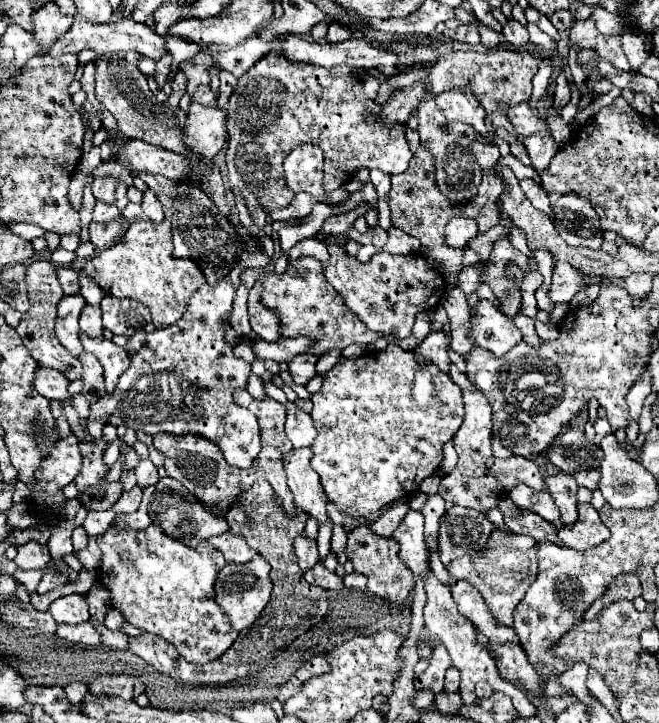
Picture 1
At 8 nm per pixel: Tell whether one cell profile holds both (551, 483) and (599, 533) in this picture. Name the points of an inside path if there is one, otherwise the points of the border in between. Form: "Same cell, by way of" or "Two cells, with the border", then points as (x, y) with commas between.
Two cells, with the border (560, 522), (567, 525), (573, 524), (577, 520), (577, 505), (579, 504)

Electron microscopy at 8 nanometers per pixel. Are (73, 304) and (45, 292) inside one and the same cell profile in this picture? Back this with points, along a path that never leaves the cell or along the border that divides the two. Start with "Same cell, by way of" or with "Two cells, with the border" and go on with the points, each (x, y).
Two cells, with the border (65, 295), (57, 305), (55, 333), (61, 345), (74, 358), (79, 358)

